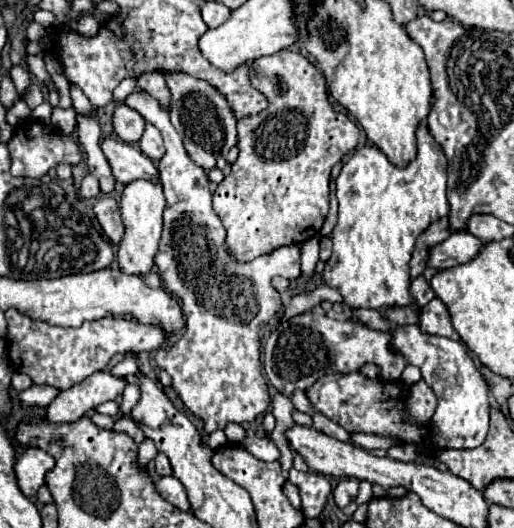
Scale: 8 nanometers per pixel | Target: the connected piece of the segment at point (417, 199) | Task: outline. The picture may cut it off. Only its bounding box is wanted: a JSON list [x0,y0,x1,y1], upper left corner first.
[323,123,449,309]

